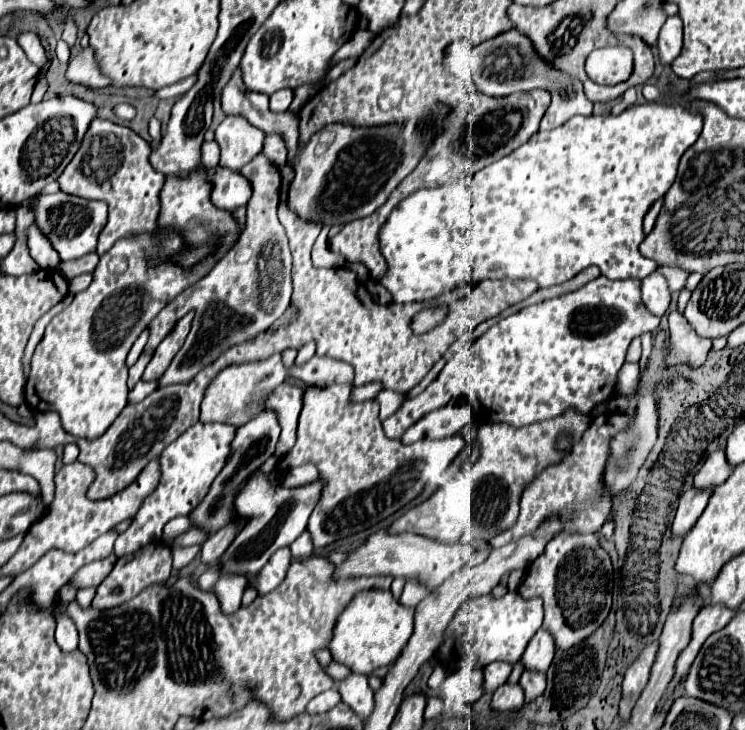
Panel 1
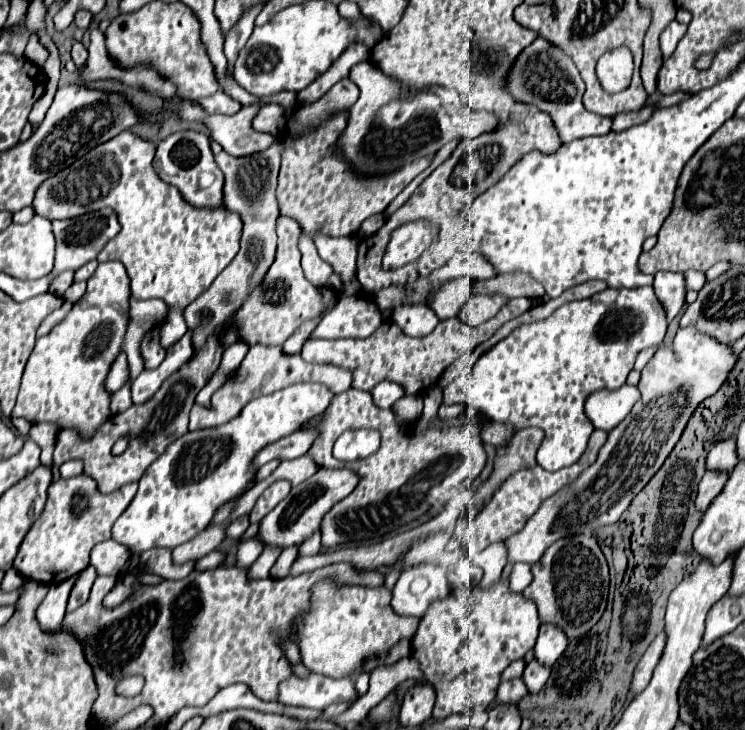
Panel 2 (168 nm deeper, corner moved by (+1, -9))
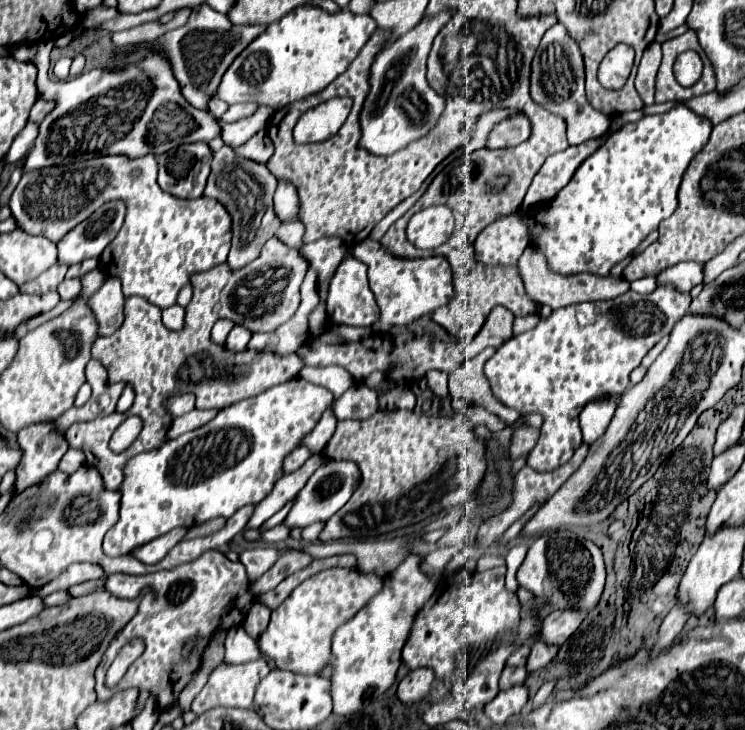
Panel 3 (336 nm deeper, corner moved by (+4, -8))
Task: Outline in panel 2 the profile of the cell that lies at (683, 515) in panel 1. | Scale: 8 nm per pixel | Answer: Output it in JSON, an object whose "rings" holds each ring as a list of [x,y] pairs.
{"rings":[[[705,472],[703,480],[699,484],[697,498],[695,498],[695,508],[697,510],[707,510],[709,504],[713,502],[713,498],[723,490],[727,478],[729,478],[727,472]]]}

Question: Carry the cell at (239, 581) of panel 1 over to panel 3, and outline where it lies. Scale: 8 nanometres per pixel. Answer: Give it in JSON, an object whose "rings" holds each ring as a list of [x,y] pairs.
{"rings":[[[276,525],[276,527],[268,529],[268,531],[262,535],[262,539],[264,539],[266,543],[280,543],[280,541],[288,539],[288,533],[290,533],[288,527],[284,527],[284,525]]]}

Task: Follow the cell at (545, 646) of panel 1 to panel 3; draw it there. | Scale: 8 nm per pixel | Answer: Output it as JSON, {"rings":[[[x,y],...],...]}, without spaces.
{"rings":[[[550,611],[540,627],[540,639],[546,645],[562,645],[582,623],[580,611]]]}

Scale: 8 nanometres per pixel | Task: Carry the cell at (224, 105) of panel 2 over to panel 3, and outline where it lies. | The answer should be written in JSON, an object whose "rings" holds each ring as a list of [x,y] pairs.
{"rings":[[[236,103],[230,105],[228,111],[222,115],[222,123],[232,123],[238,119],[244,119],[256,111],[256,103]]]}

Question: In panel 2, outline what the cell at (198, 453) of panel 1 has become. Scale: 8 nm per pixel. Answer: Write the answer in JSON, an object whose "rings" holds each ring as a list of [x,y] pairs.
{"rings":[[[293,384],[251,400],[239,416],[227,424],[187,432],[177,438],[141,476],[139,490],[115,522],[111,538],[131,548],[135,558],[151,548],[175,548],[191,540],[199,530],[209,526],[223,504],[243,496],[255,486],[255,454],[267,444],[299,430],[305,420],[323,414],[331,400],[333,392],[323,384]]]}

